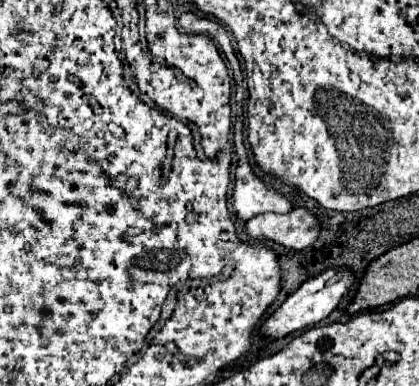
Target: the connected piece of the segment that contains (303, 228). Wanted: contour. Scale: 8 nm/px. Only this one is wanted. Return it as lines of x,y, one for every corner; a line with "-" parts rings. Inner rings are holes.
298,206
288,214
260,214
246,222
250,238
268,238
292,250
312,246
320,236
320,220
306,206

